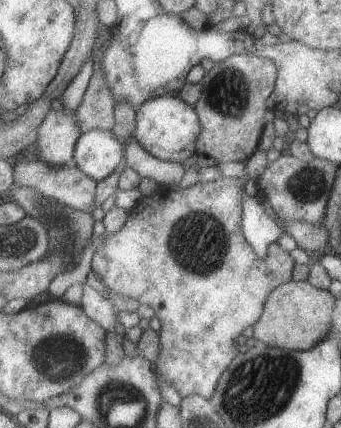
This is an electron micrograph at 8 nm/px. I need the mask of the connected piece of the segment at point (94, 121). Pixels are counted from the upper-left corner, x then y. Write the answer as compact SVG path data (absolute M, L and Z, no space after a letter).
M105 44L94 53L94 74L81 106L77 109L78 124L83 133L96 130L114 130L117 127L117 99L111 89L104 64L108 49Z

